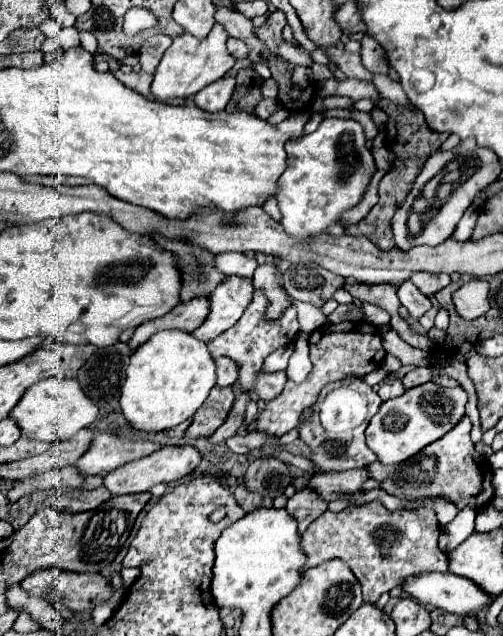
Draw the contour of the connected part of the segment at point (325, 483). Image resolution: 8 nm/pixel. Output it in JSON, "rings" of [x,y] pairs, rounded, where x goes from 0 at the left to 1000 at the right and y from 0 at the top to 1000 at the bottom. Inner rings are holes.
{"rings":[[[708,736],[708,739],[692,739],[692,742],[660,742],[660,745],[624,745],[612,755],[612,767],[628,770],[640,786],[660,789],[676,780],[688,777],[704,777],[716,770],[716,761],[732,752],[724,736]]]}

